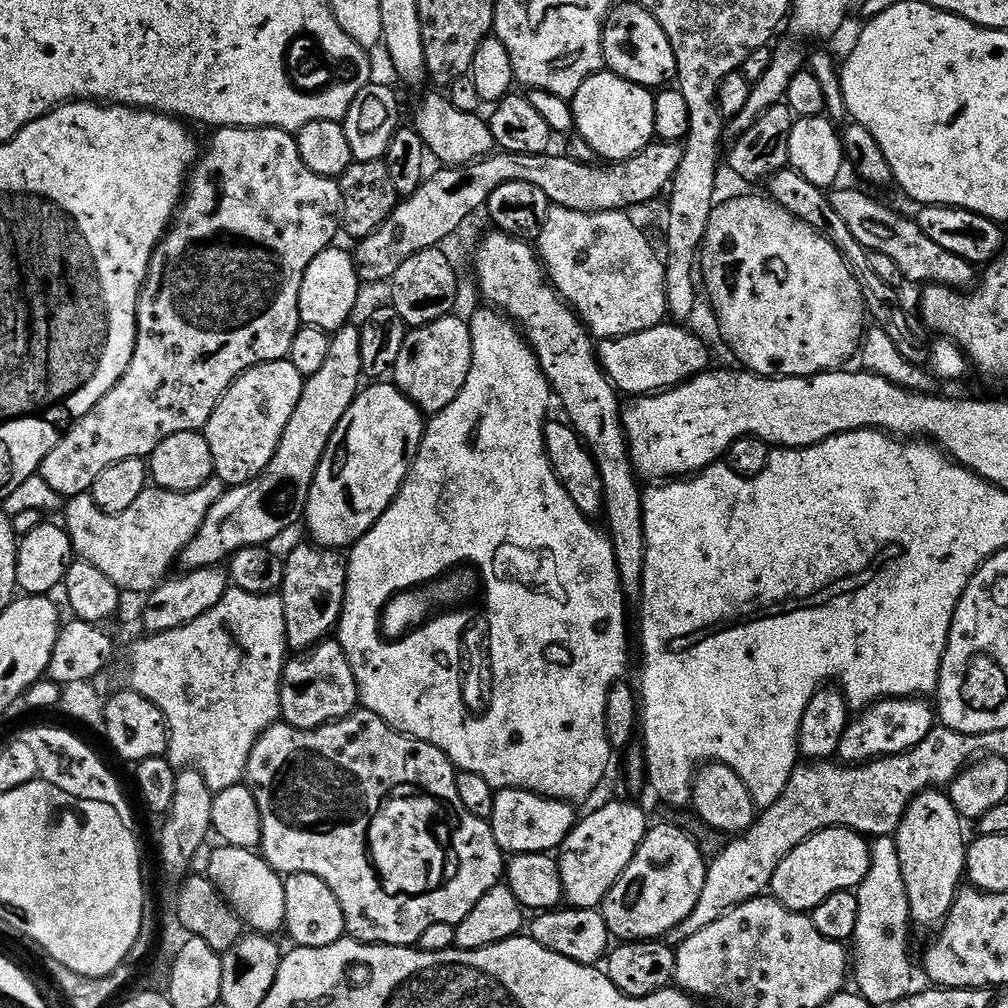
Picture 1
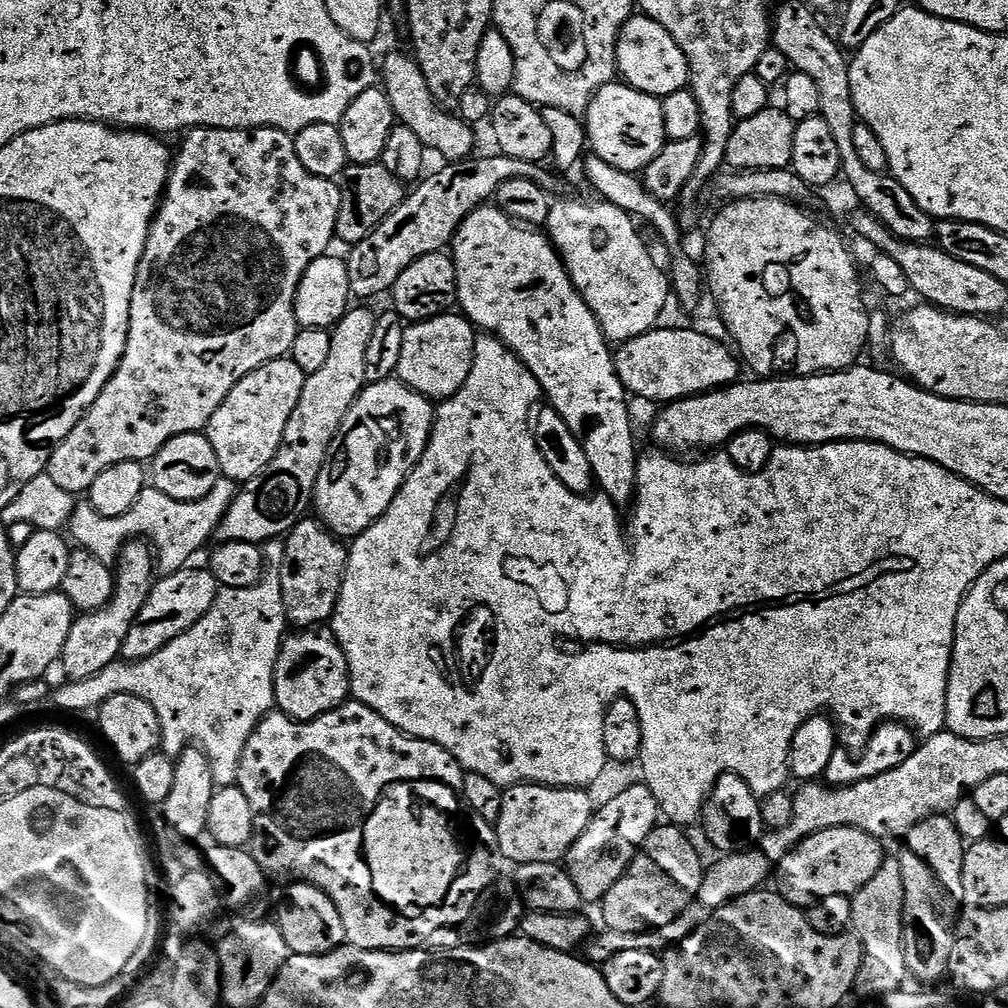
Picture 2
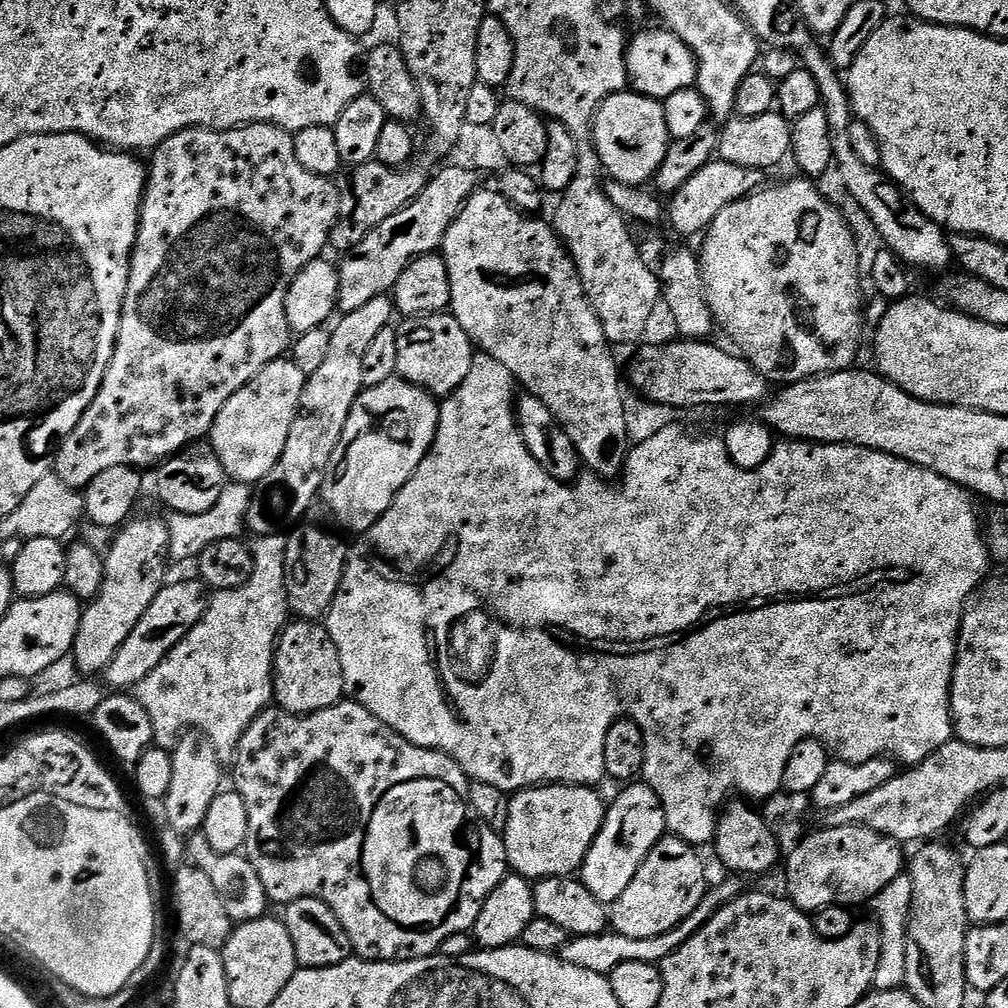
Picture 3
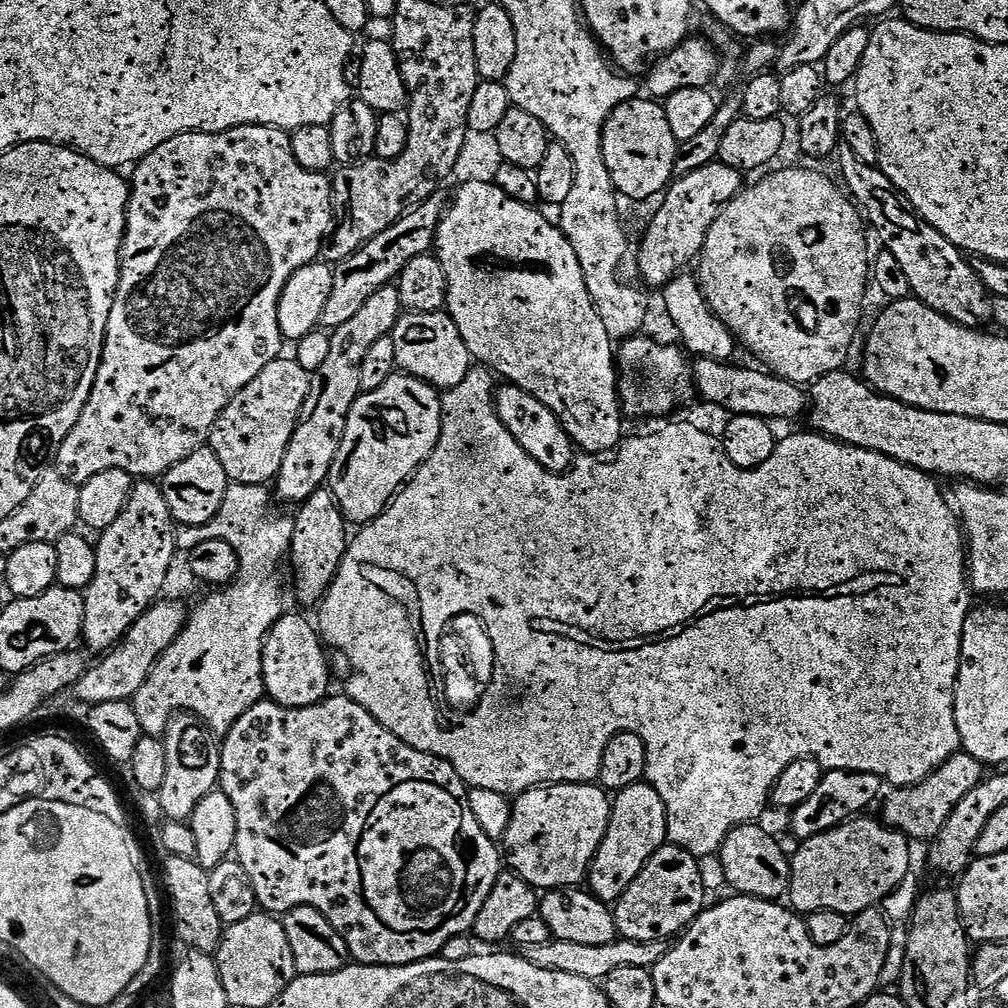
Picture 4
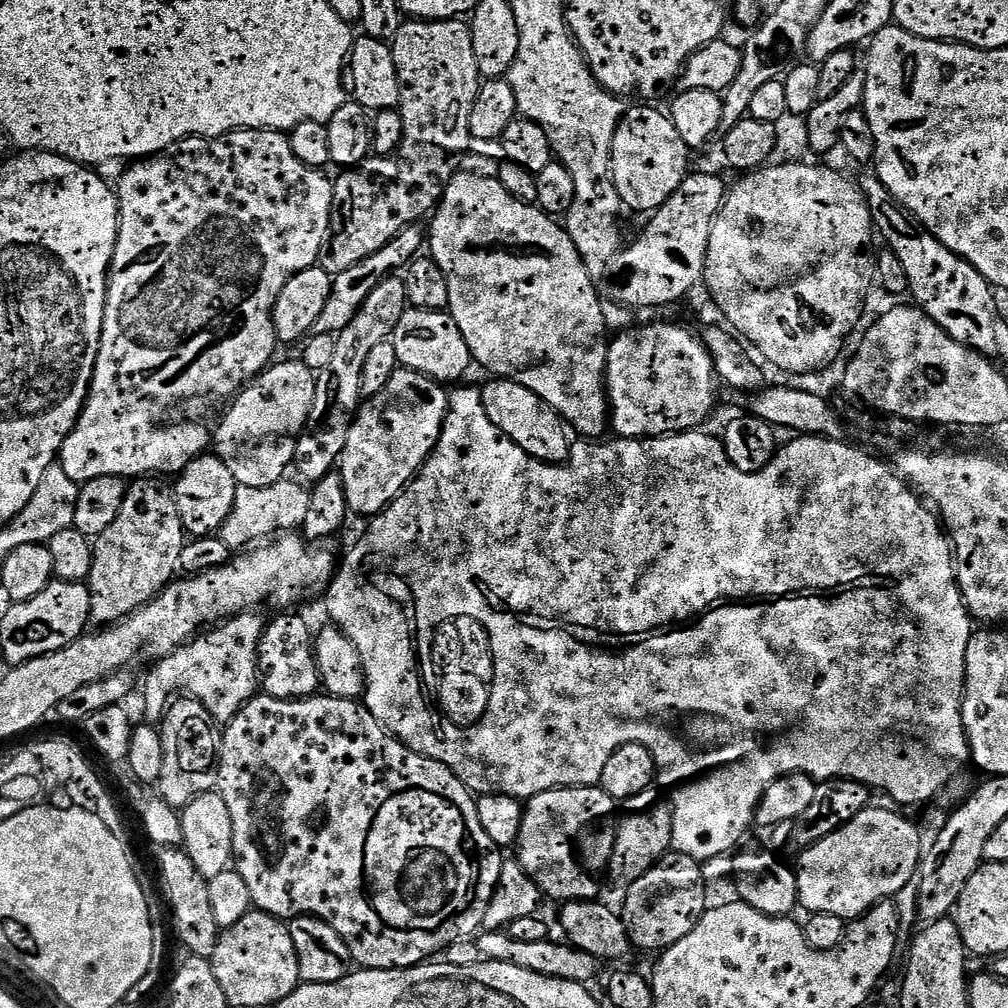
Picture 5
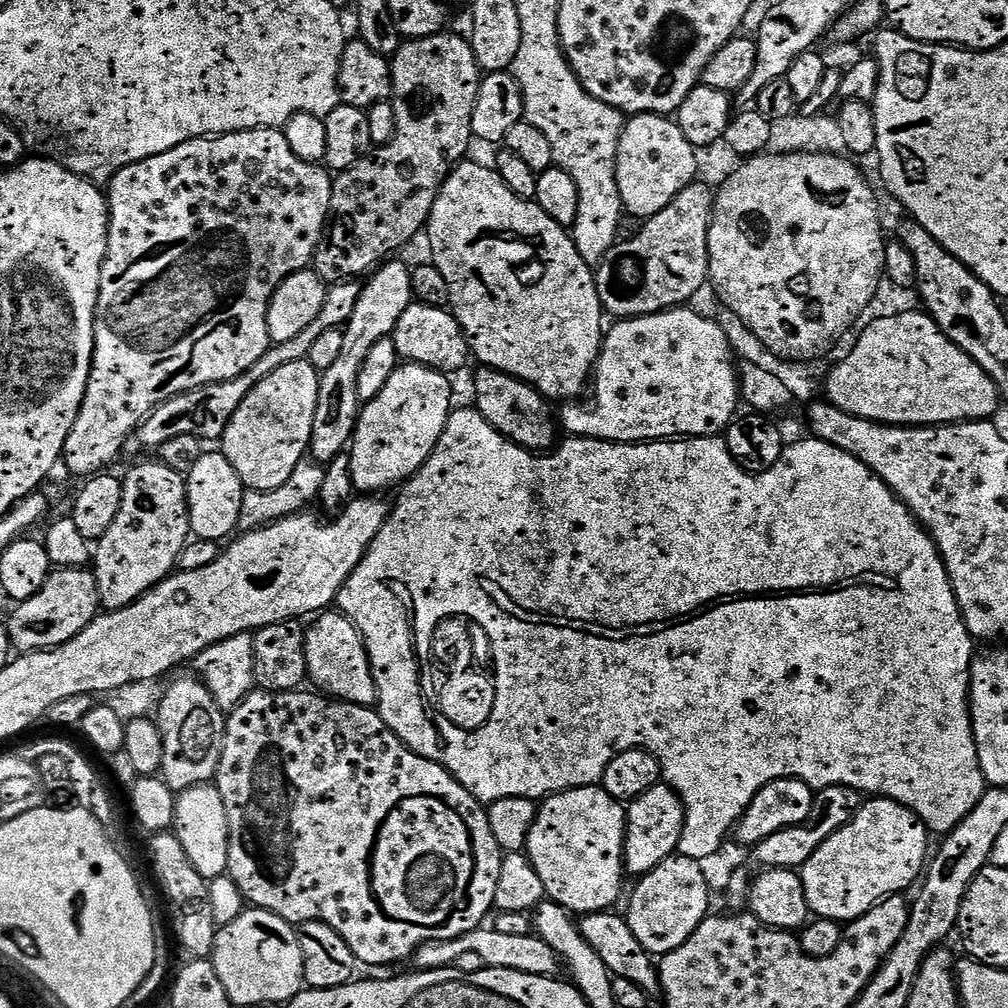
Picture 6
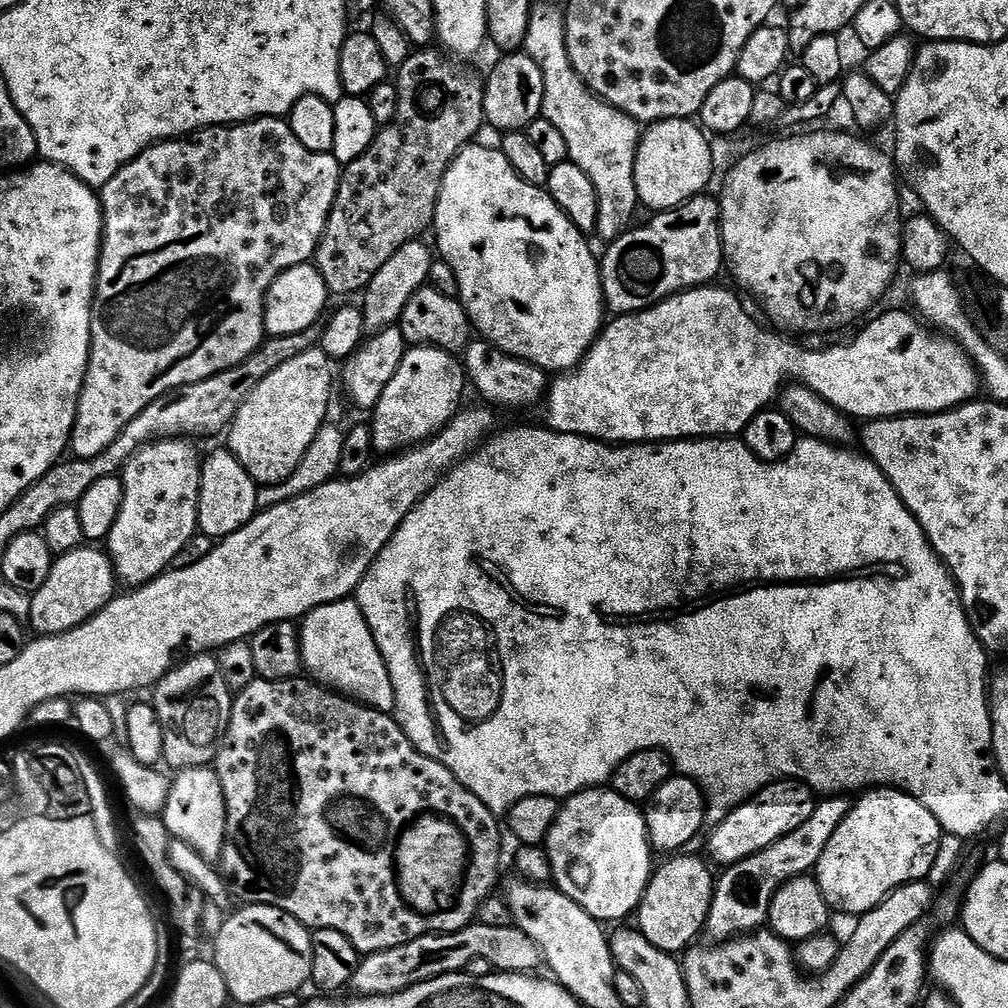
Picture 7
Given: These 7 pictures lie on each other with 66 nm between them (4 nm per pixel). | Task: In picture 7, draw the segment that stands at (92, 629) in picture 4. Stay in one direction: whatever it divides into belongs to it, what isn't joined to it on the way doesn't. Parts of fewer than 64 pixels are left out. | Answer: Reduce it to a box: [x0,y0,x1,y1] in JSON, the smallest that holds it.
[106,438,202,589]

